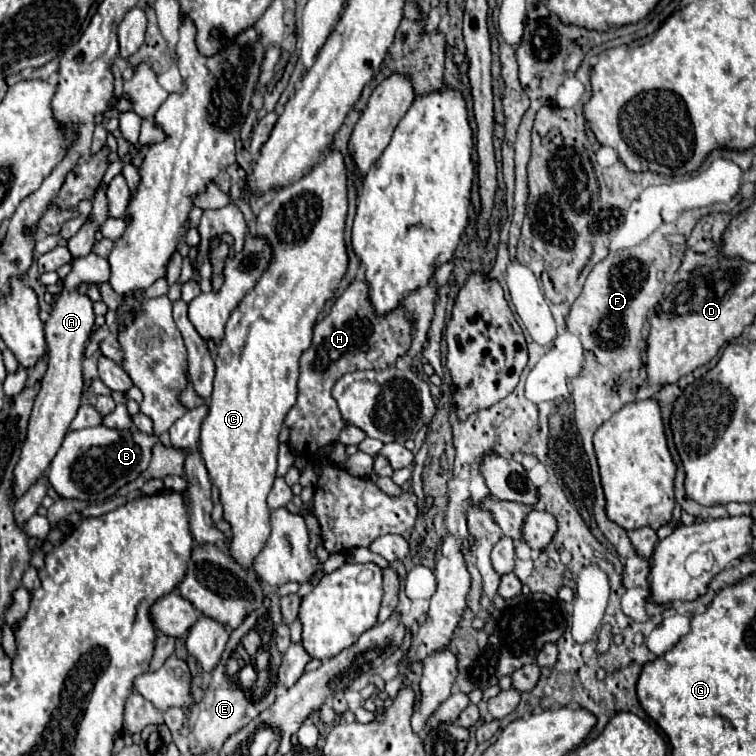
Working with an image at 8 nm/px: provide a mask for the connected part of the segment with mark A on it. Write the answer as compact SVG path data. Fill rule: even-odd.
M90 252L88 256L74 258L72 270L64 278L60 298L54 302L50 318L44 324L46 340L48 340L48 370L42 378L42 390L36 396L30 424L28 424L28 436L22 448L22 458L14 472L14 498L22 496L50 466L52 458L56 456L66 432L70 430L70 422L74 420L80 396L84 390L82 380L82 360L84 360L84 344L88 342L94 326L94 310L92 300L86 292L80 292L82 286L96 286L100 288L104 282L110 280L110 264L106 258L100 258L96 252Z

